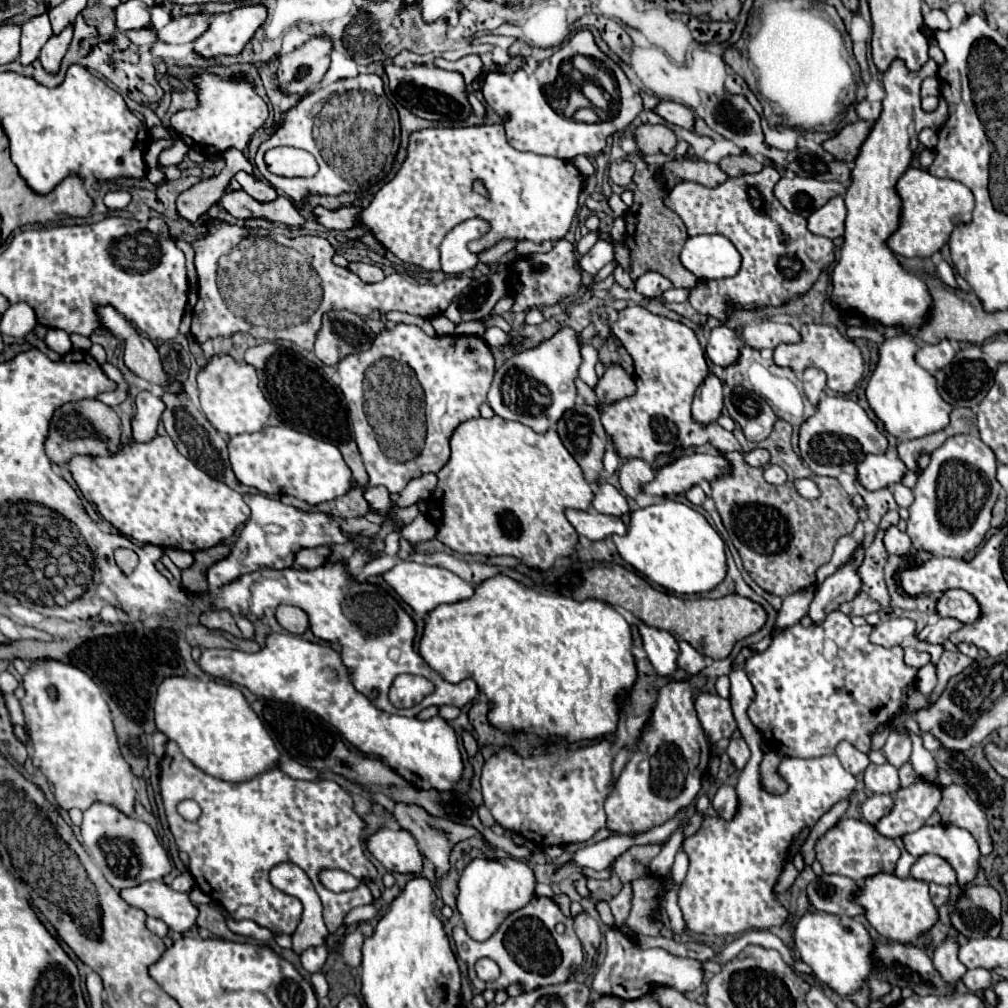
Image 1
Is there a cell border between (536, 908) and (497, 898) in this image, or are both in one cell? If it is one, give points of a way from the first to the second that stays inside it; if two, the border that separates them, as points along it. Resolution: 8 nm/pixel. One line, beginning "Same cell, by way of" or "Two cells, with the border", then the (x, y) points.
Two cells, with the border (461, 924), (471, 939), (480, 942), (486, 941), (494, 935), (494, 932), (511, 913), (522, 909), (533, 897), (536, 897)

